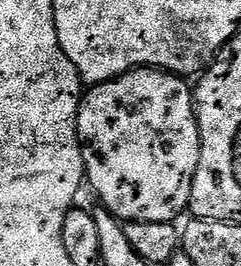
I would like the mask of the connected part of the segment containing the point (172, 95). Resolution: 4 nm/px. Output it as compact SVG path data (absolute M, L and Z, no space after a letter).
M136 68L103 84L95 84L81 97L78 105L78 143L82 145L82 162L84 176L94 187L99 196L101 207L106 208L112 215L123 222L132 223L171 223L177 221L181 212L185 213L190 206L190 191L196 174L196 166L200 162L200 134L198 133L198 118L194 114L194 97L192 88L183 77L173 72L163 72L157 68Z

